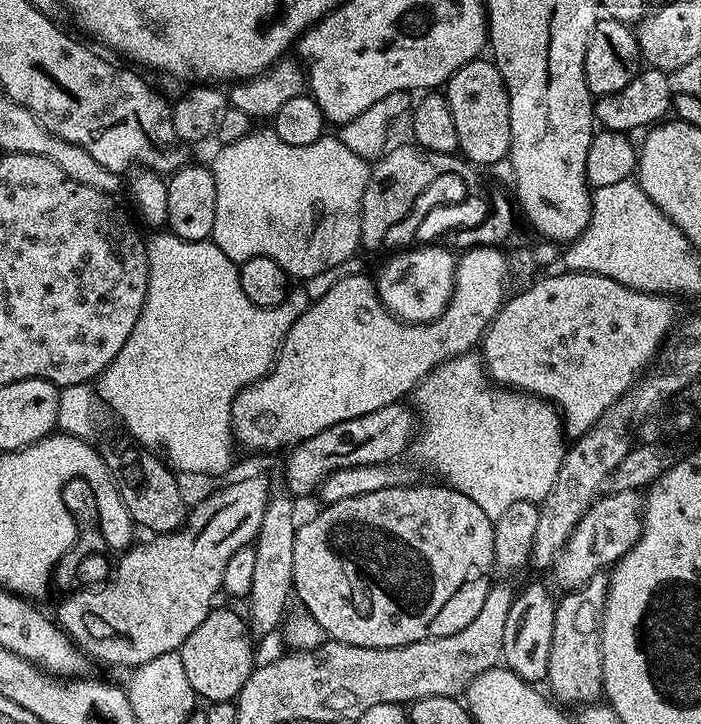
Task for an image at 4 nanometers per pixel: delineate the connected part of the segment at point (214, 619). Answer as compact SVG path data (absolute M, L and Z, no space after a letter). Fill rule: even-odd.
M213 607L212 612L202 618L194 634L190 634L190 638L186 638L186 642L182 642L178 649L182 666L186 670L186 679L196 691L197 697L208 704L235 701L242 686L246 686L246 678L250 678L252 673L254 636L249 621L241 613L240 616L228 608Z

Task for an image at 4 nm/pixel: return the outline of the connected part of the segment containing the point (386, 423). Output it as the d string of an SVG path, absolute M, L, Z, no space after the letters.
M397 402L382 406L382 410L370 410L370 414L362 414L358 418L350 418L346 422L338 422L338 426L330 426L330 430L322 430L322 434L314 434L314 438L306 438L301 444L295 445L287 453L288 461L284 464L284 480L287 491L293 497L299 498L307 492L315 493L320 483L334 470L346 470L350 466L366 466L367 464L384 464L388 460L403 457L404 451L409 451L414 437L418 432L418 416L407 403Z

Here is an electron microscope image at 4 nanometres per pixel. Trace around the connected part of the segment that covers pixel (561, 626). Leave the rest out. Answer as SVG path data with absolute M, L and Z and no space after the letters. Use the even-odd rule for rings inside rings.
M601 574L590 578L590 582L578 589L565 591L563 595L556 600L554 642L550 642L550 670L546 684L552 687L551 695L565 705L594 704L604 696L600 629L608 597L608 576Z

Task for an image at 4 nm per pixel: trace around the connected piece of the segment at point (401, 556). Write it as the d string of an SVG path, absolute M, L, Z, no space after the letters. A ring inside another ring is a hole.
M417 483L411 488L391 488L378 490L374 494L362 494L358 498L342 498L342 502L323 505L313 520L299 525L294 538L294 582L292 591L295 599L301 600L303 611L309 612L318 626L322 626L325 637L346 642L350 646L366 646L367 648L393 648L406 646L410 642L422 642L442 638L450 634L458 634L470 622L474 622L474 614L482 610L482 602L486 602L486 594L494 583L492 572L496 568L494 554L495 523L478 506L478 502L470 502L466 494L452 487L440 484Z

